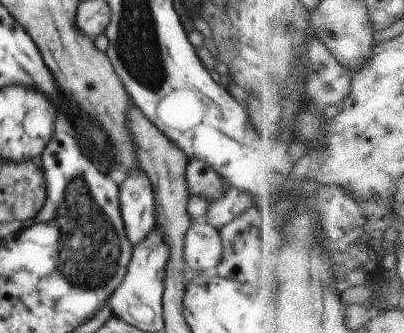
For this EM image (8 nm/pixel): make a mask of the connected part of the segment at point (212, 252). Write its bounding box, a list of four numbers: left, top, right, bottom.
[184,220,225,272]

